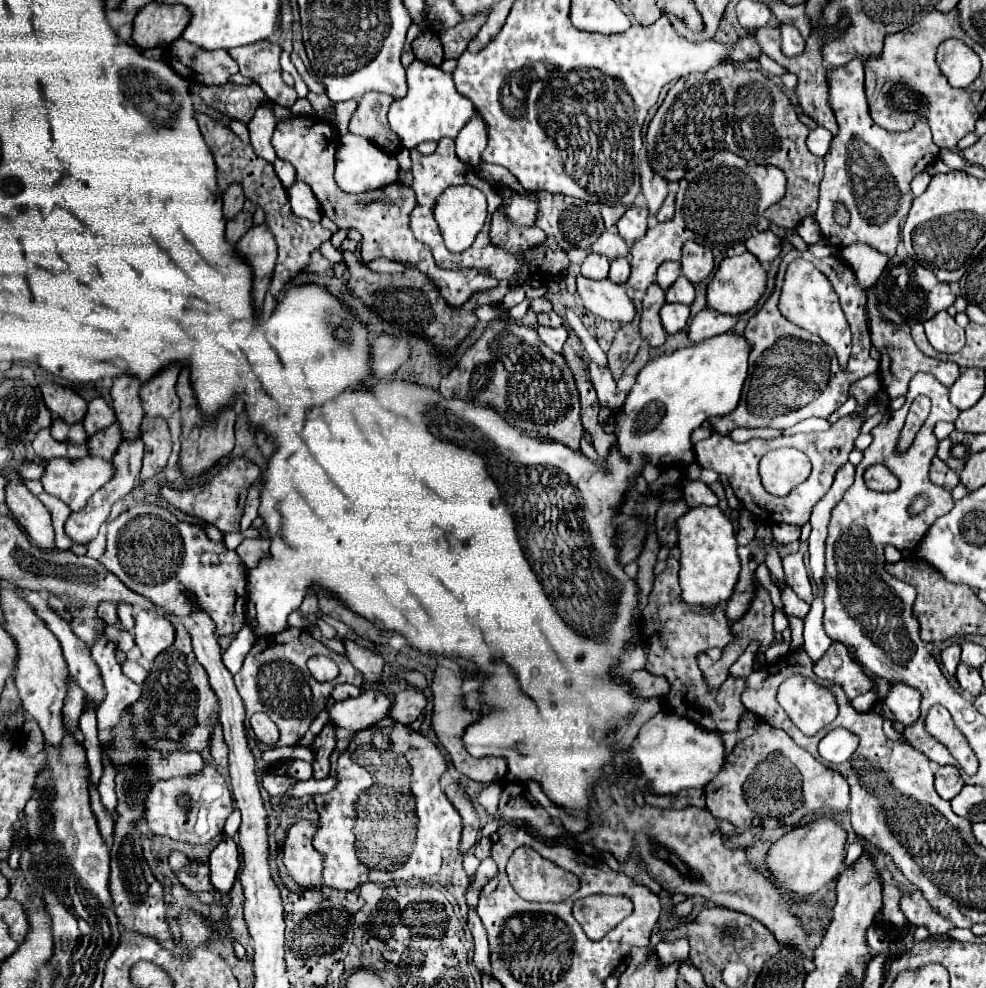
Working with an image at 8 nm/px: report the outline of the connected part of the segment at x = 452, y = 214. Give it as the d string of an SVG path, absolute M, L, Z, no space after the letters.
M469 184L451 186L435 202L433 216L437 220L437 226L439 226L439 232L441 232L443 240L445 240L445 246L451 252L463 252L463 250L467 250L473 244L473 236L477 236L477 230L481 230L483 224L485 224L487 200L485 200L483 192L475 190Z

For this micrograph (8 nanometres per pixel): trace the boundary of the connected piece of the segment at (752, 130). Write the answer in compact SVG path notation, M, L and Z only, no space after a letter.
M719 64L719 68L703 72L703 76L691 74L679 78L667 92L657 114L649 122L645 156L651 168L667 182L679 182L687 170L723 150L749 162L777 166L787 176L787 192L783 200L767 208L763 216L779 228L793 230L805 216L815 214L819 182L823 180L823 158L807 150L807 134L807 126L799 122L777 78L767 78L761 70Z

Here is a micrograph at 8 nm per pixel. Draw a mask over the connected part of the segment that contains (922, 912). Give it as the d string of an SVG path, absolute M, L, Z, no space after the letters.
M911 896L901 898L901 910L907 912L907 920L913 926L925 926L929 930L929 934L945 934L949 928L953 928L945 918L941 918L935 910L931 910L931 906L919 898L913 900Z

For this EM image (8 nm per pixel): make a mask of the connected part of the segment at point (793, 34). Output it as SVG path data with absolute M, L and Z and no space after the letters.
M783 24L781 26L781 36L783 36L783 46L781 46L783 54L797 56L797 54L801 54L805 50L805 42L803 42L803 38L801 38L801 34L799 34L799 30L795 26Z

